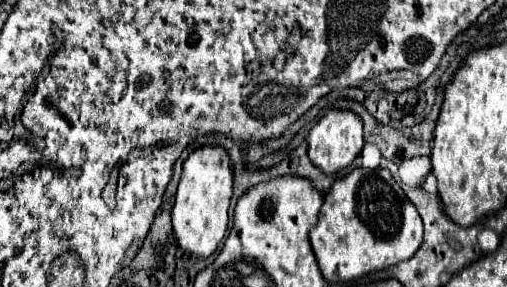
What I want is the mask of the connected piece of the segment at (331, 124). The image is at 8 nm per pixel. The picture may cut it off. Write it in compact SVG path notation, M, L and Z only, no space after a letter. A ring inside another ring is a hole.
M331 108L309 132L309 158L323 172L335 174L355 160L355 156L363 150L363 144L363 120L359 120L359 116L351 110Z

